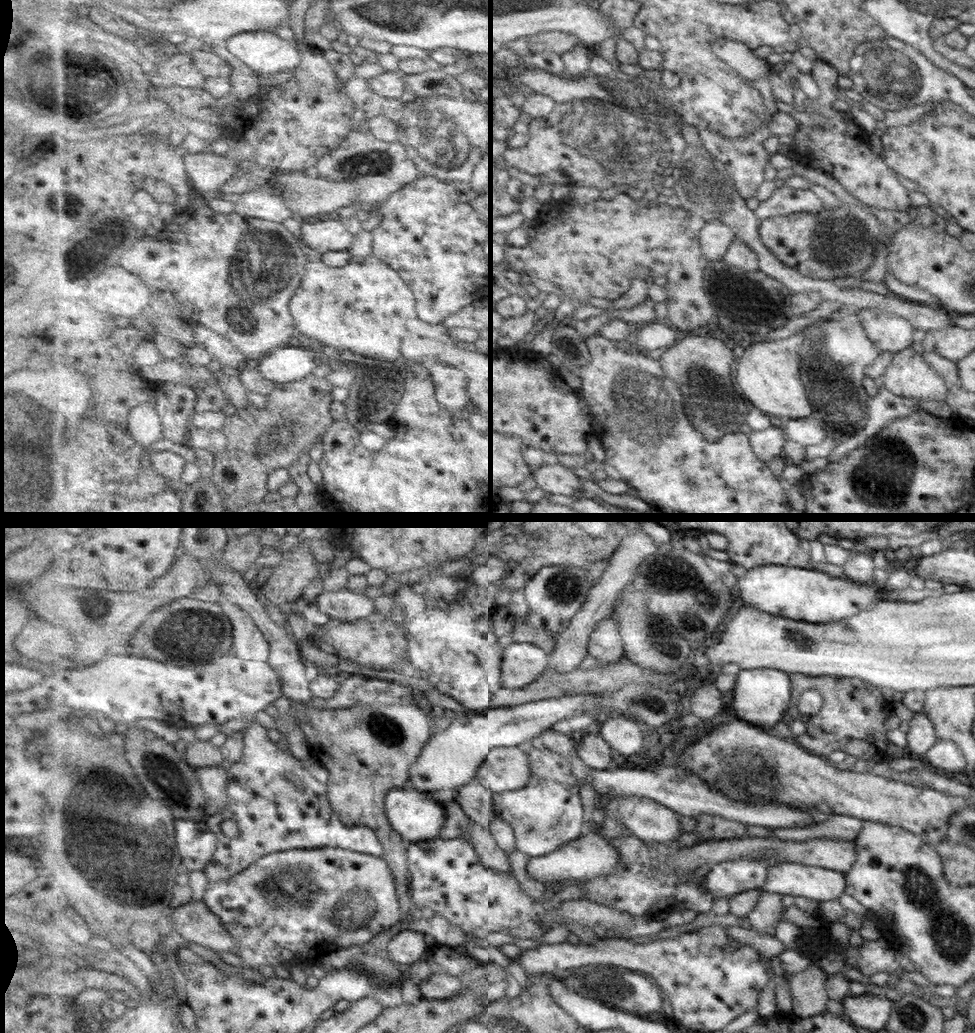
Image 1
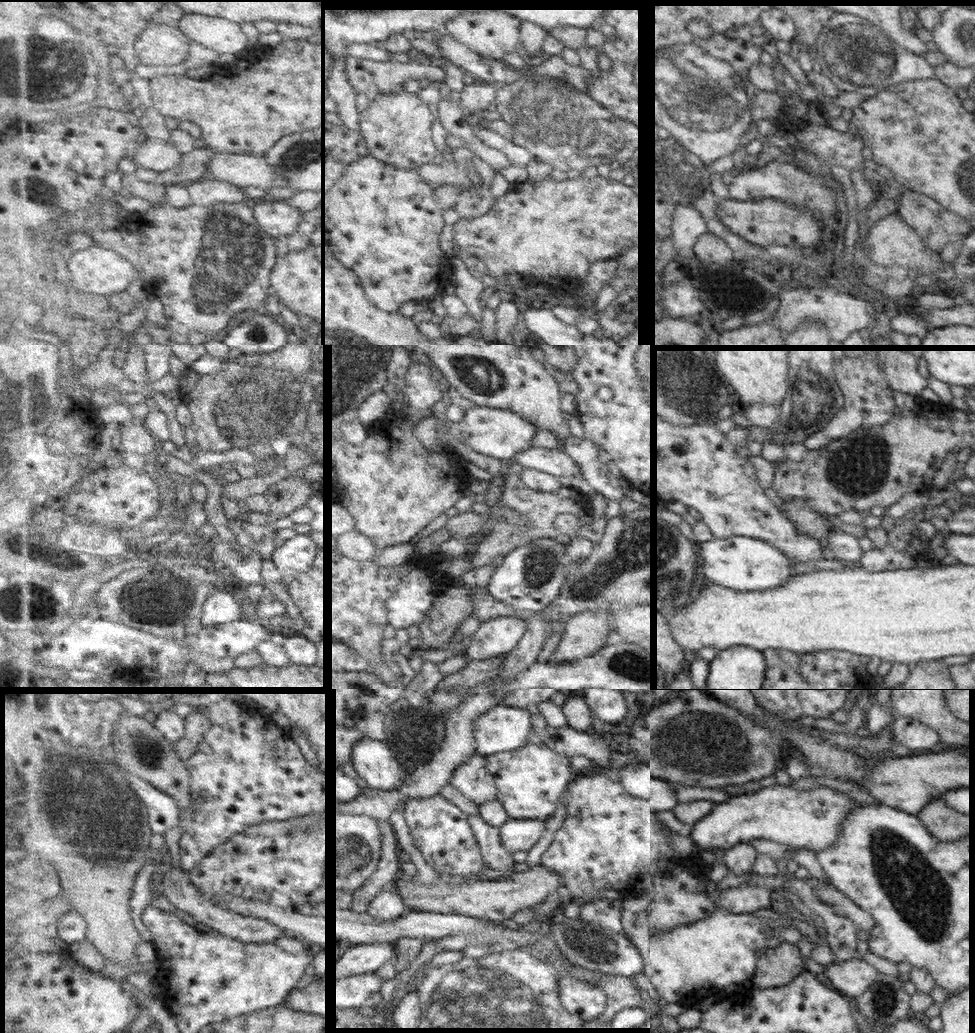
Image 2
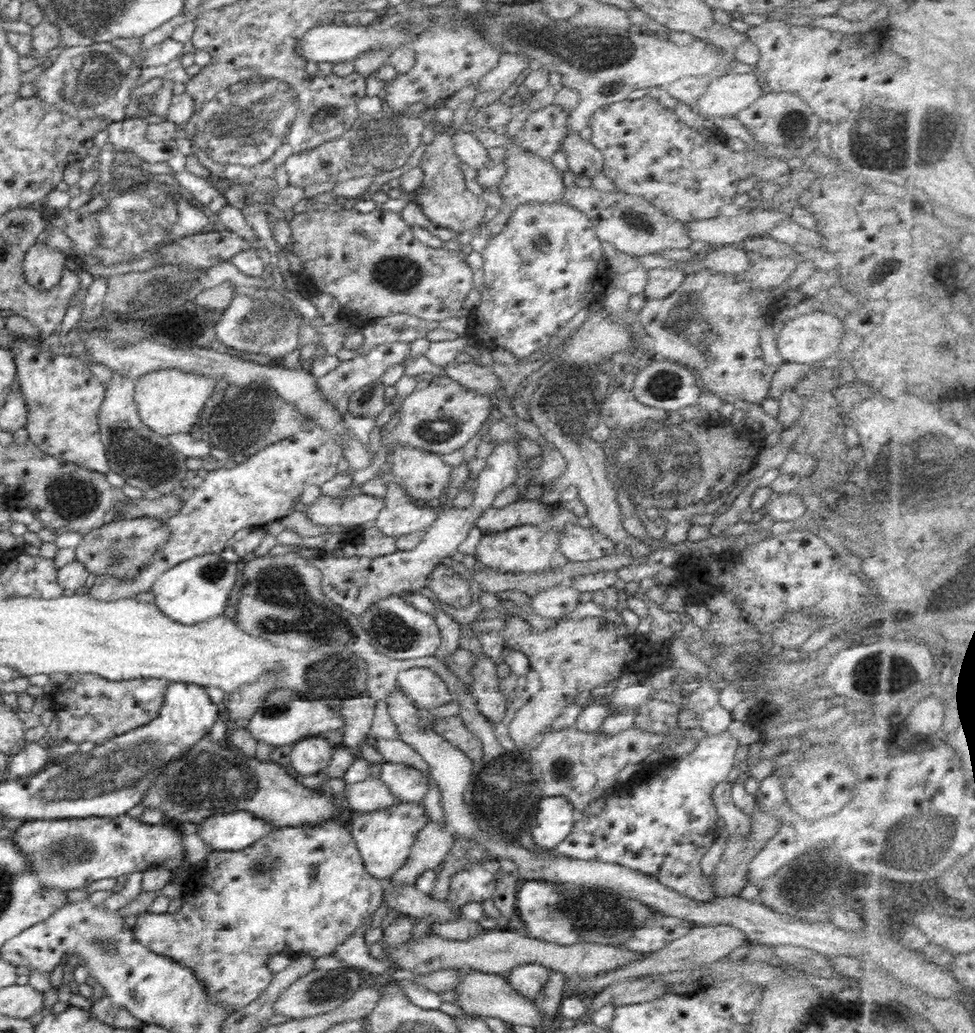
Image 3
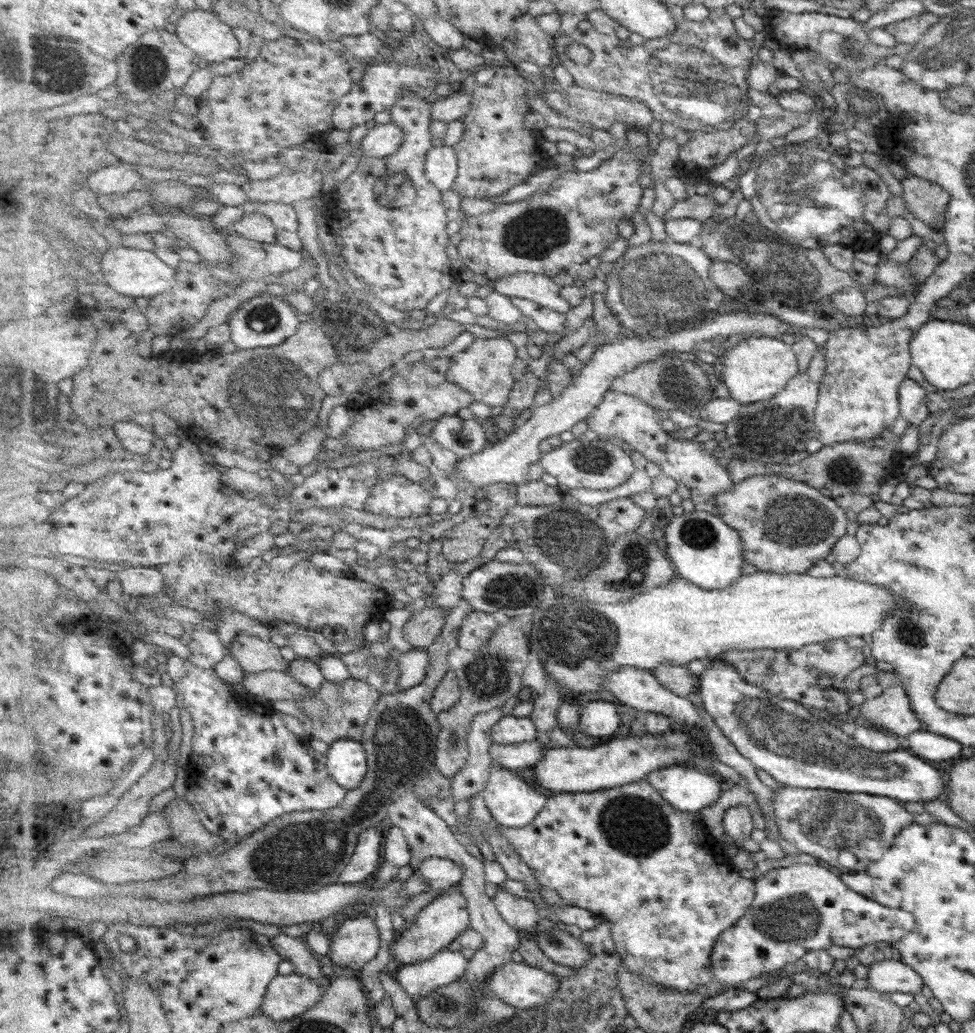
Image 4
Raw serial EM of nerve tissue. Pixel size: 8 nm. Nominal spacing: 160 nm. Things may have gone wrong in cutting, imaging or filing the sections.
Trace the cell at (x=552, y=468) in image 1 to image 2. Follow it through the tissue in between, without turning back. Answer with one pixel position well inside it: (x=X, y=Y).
(x=558, y=463)

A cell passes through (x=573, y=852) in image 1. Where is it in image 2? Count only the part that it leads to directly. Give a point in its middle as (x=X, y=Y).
(x=519, y=834)

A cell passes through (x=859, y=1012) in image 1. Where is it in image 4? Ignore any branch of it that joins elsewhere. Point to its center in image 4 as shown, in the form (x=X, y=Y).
(x=887, y=976)

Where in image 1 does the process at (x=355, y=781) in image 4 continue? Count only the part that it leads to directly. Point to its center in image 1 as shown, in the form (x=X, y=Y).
(x=418, y=818)

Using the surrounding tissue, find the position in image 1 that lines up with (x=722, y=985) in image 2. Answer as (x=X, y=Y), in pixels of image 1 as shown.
(x=751, y=1019)

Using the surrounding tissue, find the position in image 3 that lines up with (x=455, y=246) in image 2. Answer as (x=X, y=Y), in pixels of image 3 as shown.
(x=464, y=286)

